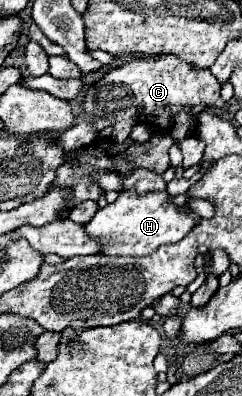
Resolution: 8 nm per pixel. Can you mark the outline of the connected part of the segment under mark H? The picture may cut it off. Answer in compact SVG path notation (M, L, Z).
M124 190L112 202L100 208L94 218L84 224L84 230L94 240L100 240L100 254L106 256L148 256L164 244L180 242L200 220L196 214L180 214L178 206L168 202L168 192L148 192L136 196L134 190Z

